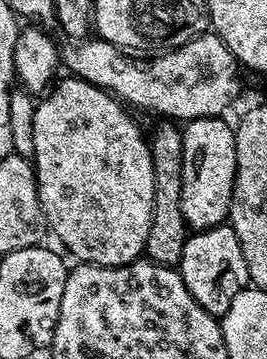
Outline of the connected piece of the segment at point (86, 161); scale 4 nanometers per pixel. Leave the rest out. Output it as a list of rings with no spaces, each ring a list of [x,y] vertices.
[[[78,78],[66,79],[60,79],[35,105],[33,163],[41,206],[48,229],[55,231],[56,238],[76,256],[76,261],[120,268],[140,259],[147,247],[153,214],[151,149],[131,121],[132,113],[110,92]]]

